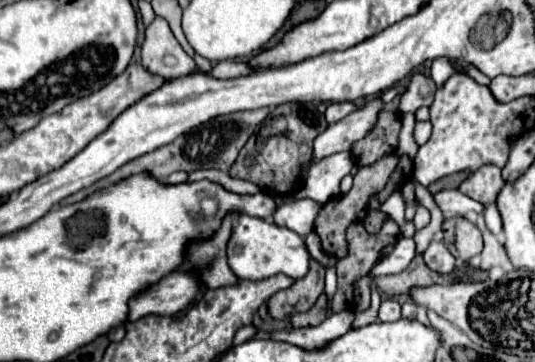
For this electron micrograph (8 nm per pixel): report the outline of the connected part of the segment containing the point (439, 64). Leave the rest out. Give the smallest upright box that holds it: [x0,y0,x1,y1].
[430,57,458,89]

